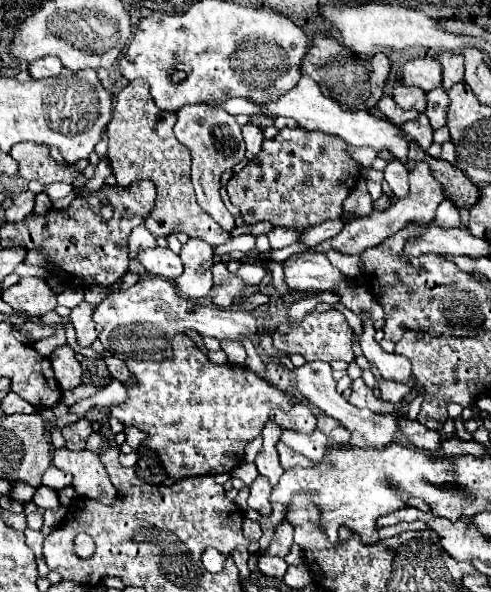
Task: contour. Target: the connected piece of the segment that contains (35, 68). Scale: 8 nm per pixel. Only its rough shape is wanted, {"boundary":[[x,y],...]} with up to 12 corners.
{"boundary":[[53,56],[29,64],[31,78],[57,76],[63,70]]}

